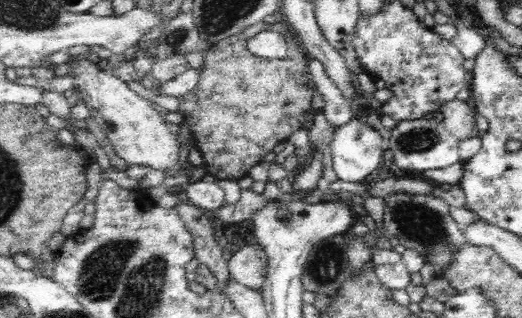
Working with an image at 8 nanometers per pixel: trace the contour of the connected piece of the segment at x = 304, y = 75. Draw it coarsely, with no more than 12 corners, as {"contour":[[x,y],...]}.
{"contour":[[289,24],[212,44],[180,98],[209,179],[248,176],[312,118],[315,81]]}

